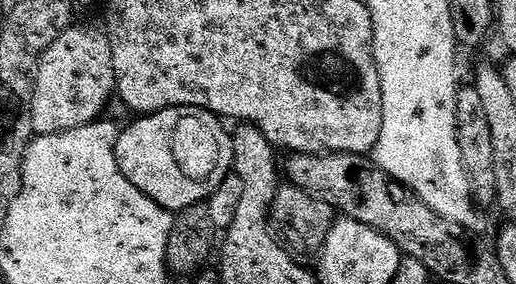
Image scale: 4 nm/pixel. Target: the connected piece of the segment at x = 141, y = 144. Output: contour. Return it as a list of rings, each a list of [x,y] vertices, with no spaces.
[[[193,107],[140,116],[120,132],[115,144],[119,170],[137,191],[149,195],[161,207],[182,211],[202,205],[233,169],[233,143],[226,127],[214,113]]]

